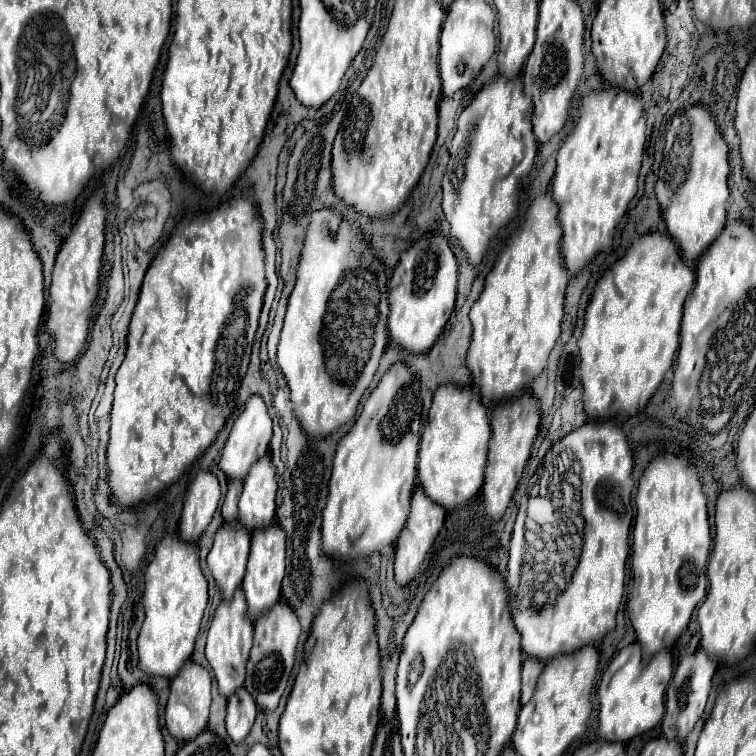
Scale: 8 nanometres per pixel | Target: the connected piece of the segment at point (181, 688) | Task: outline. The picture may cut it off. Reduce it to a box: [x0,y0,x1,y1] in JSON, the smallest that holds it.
[165,661,211,741]

